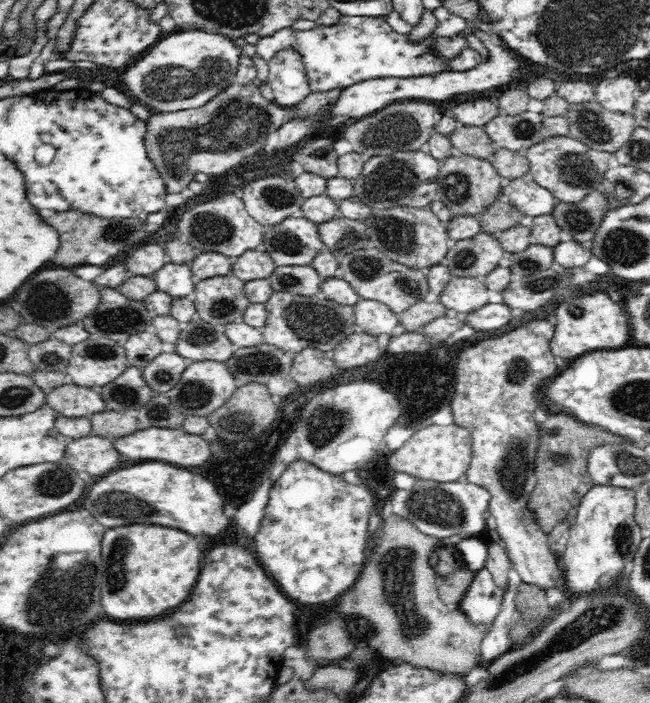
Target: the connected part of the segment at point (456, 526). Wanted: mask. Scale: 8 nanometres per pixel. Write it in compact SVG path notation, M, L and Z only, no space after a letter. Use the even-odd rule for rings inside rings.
M416 478L414 488L392 492L392 508L387 510L408 520L420 532L437 539L458 534L461 538L476 537L485 528L489 528L488 502L490 493L477 484L463 479L454 482L438 482Z

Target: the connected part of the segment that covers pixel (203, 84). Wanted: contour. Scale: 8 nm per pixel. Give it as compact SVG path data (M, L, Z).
M201 29L176 30L165 35L137 60L124 74L124 84L132 92L135 102L145 105L154 113L171 113L204 106L210 99L235 82L235 74L242 49L217 33L203 32Z

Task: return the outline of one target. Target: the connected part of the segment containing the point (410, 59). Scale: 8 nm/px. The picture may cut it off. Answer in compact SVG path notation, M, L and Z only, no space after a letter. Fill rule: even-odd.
M445 7L433 10L437 18L434 33L422 41L412 41L410 34L398 34L386 21L387 16L346 16L341 15L331 26L318 25L306 31L282 28L274 35L261 37L256 43L257 54L269 61L278 51L298 51L306 71L310 92L319 93L343 89L363 80L379 78L416 78L432 76L448 70L449 59L440 56L431 44L442 38L452 38L468 32L468 20L450 13Z

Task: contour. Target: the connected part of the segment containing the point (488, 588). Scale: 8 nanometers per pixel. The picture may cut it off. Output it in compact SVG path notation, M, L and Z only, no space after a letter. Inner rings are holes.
M484 567L475 572L458 609L480 628L492 626L500 606L504 589L496 584L490 571Z

